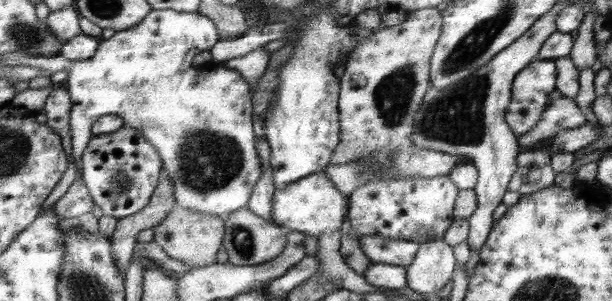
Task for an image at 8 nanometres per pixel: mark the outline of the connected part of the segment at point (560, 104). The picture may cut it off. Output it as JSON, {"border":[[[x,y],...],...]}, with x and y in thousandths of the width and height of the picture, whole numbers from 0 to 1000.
{"border":[[[910,312],[902,342],[884,375],[877,412],[848,452],[848,505],[863,485],[871,485],[874,472],[886,475],[895,465],[913,432],[944,425],[956,405],[954,379],[944,362],[938,332]]]}

